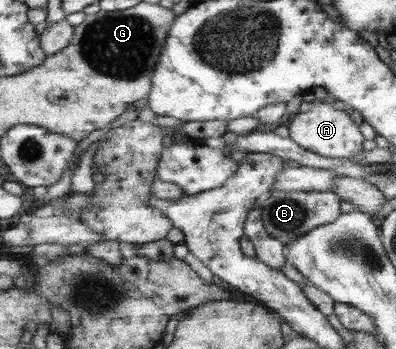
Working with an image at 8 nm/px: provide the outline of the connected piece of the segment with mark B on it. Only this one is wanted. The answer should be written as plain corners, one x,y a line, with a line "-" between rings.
273,190
263,204
263,222
269,234
278,238
283,244
291,244
314,228
338,220
342,216
341,200
340,196
333,191
296,190
295,192
285,192
284,190

